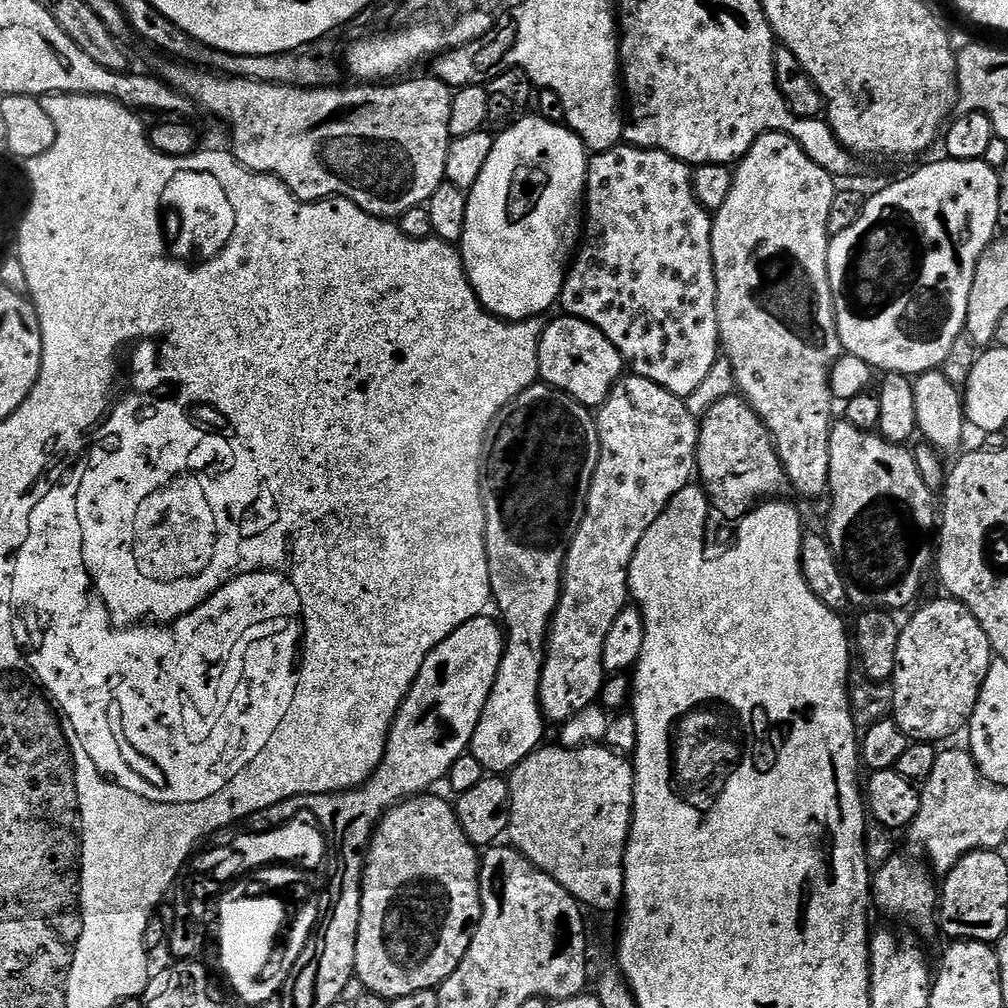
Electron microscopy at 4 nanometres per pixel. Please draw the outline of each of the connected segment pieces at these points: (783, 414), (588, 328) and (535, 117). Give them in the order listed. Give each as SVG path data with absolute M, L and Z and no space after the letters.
M767 132L762 134L750 146L750 150L735 165L732 174L732 186L722 210L712 216L712 253L714 254L714 278L718 286L718 326L720 327L720 347L723 359L730 362L736 379L739 395L747 400L748 405L762 418L766 430L772 435L778 458L782 462L784 472L788 475L791 491L800 496L824 496L828 490L830 478L830 434L834 417L832 404L834 397L828 379L832 376L832 367L842 355L836 315L834 314L834 298L830 290L830 274L828 273L828 219L830 218L830 202L834 202L838 191L837 181L818 162L814 162L804 153L802 146L784 132Z
M560 314L557 320L548 320L538 346L539 379L565 392L589 410L598 410L606 402L614 386L626 372L626 362L620 351L590 322L577 316Z
M529 114L522 117L514 126L510 126L504 132L499 133L492 141L490 158L486 161L478 182L474 182L471 192L468 193L468 205L466 206L466 230L462 234L458 245L460 261L464 263L464 273L468 276L470 286L474 294L480 300L480 305L487 312L500 317L501 320L515 322L518 320L530 320L543 317L544 311L551 304L555 305L560 298L560 292L564 289L564 278L568 275L570 257L574 252L572 240L579 241L582 236L582 213L586 208L586 189L588 186L588 161L589 153L584 143L578 139L576 133L563 123L555 124L544 120L539 114Z

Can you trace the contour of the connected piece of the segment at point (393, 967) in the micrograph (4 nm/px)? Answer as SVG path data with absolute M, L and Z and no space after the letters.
M436 794L414 796L395 808L389 808L384 819L377 824L368 854L364 857L354 974L362 980L367 991L389 1002L418 990L439 989L440 983L454 974L466 950L470 950L472 936L482 918L481 853L477 845L466 838L455 807L442 797L432 795Z

